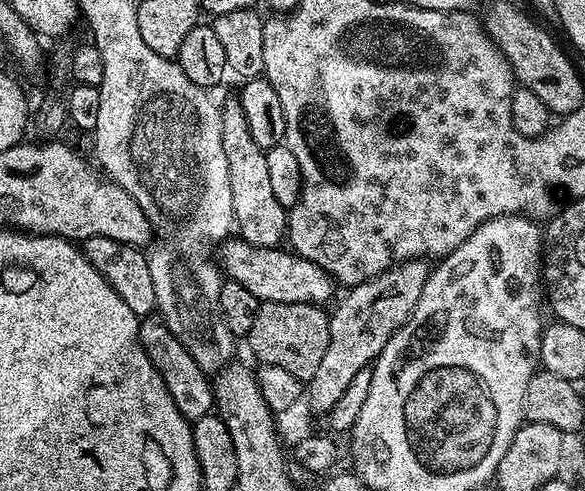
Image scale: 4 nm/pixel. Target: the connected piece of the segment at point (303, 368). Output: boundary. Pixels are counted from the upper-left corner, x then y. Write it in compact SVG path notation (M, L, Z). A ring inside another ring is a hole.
M262 303L248 342L259 364L279 366L301 381L308 381L316 377L316 369L320 369L329 336L330 317L321 306L313 303Z

